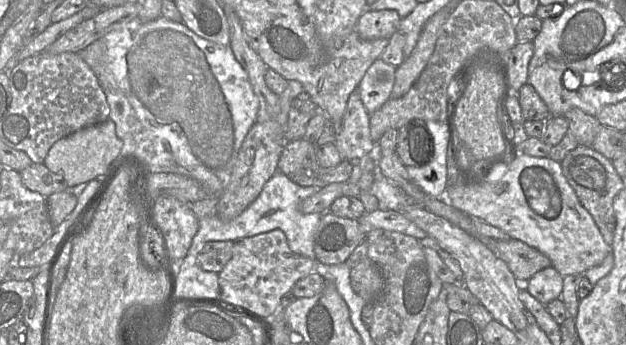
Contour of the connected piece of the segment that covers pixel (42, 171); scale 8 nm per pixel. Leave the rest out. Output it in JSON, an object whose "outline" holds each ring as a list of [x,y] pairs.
{"outline":[[[34,163],[20,172],[23,184],[30,190],[48,197],[53,193],[71,191],[77,198],[82,193],[87,183],[69,187],[65,179],[50,171],[44,163]]]}

